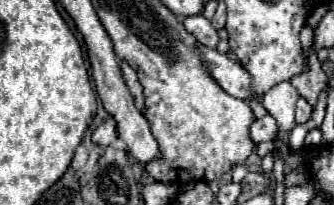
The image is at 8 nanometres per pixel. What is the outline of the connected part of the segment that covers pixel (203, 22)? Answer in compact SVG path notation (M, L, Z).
M187 16L183 24L185 24L185 30L189 34L195 34L195 38L203 46L207 46L207 48L215 48L217 46L219 36L217 36L217 32L213 30L213 26L211 26L211 22L207 18L203 18L203 16Z

